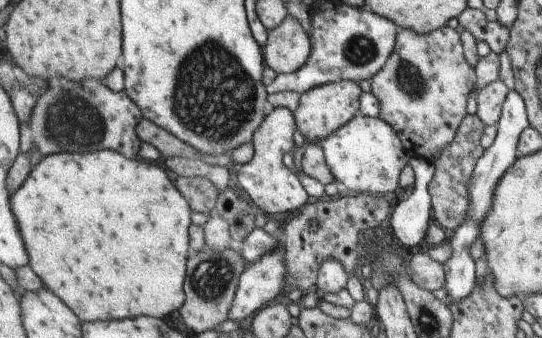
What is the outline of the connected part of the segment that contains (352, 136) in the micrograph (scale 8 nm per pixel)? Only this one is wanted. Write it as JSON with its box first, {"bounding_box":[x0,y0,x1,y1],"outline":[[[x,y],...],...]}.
{"bounding_box":[321,113,413,193],"outline":[[[363,113],[357,114],[351,123],[323,139],[321,146],[325,149],[325,159],[337,182],[354,193],[393,193],[399,188],[399,175],[403,167],[410,165],[413,158],[408,155],[399,133],[389,123],[380,117],[369,117]]]}

